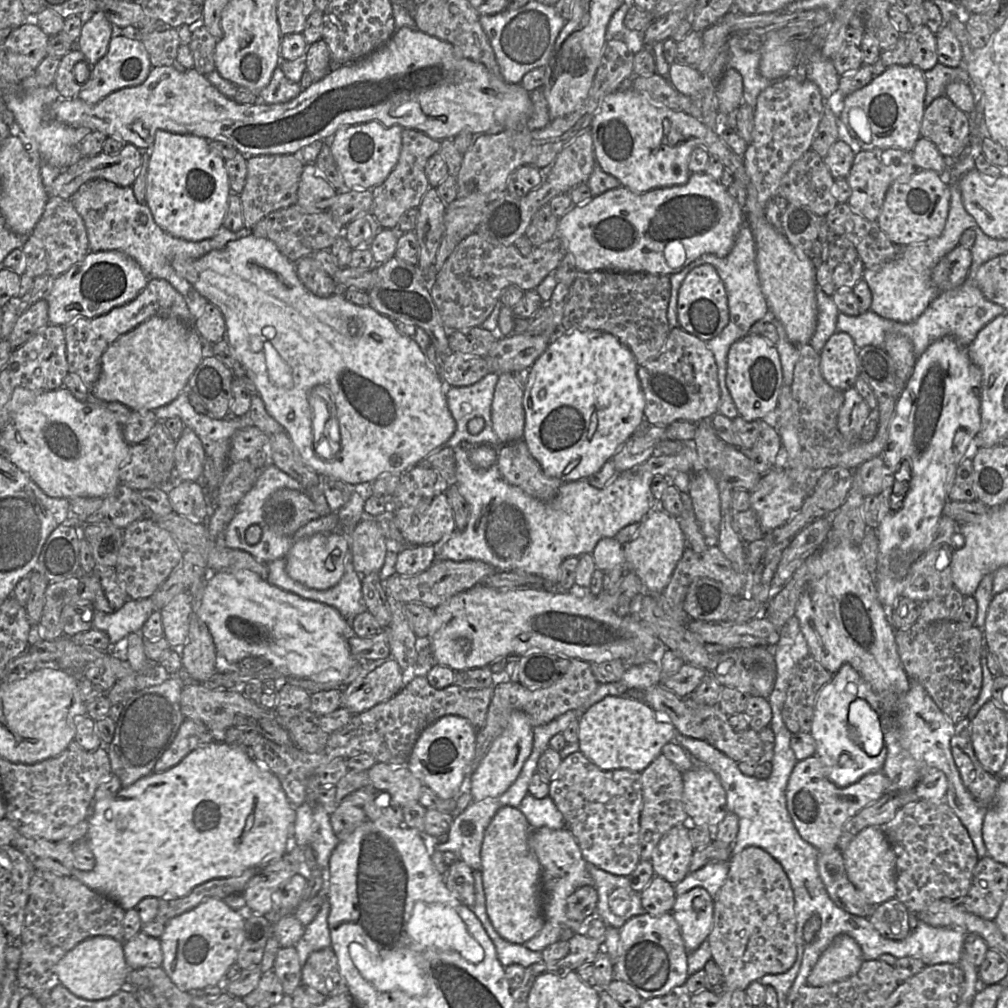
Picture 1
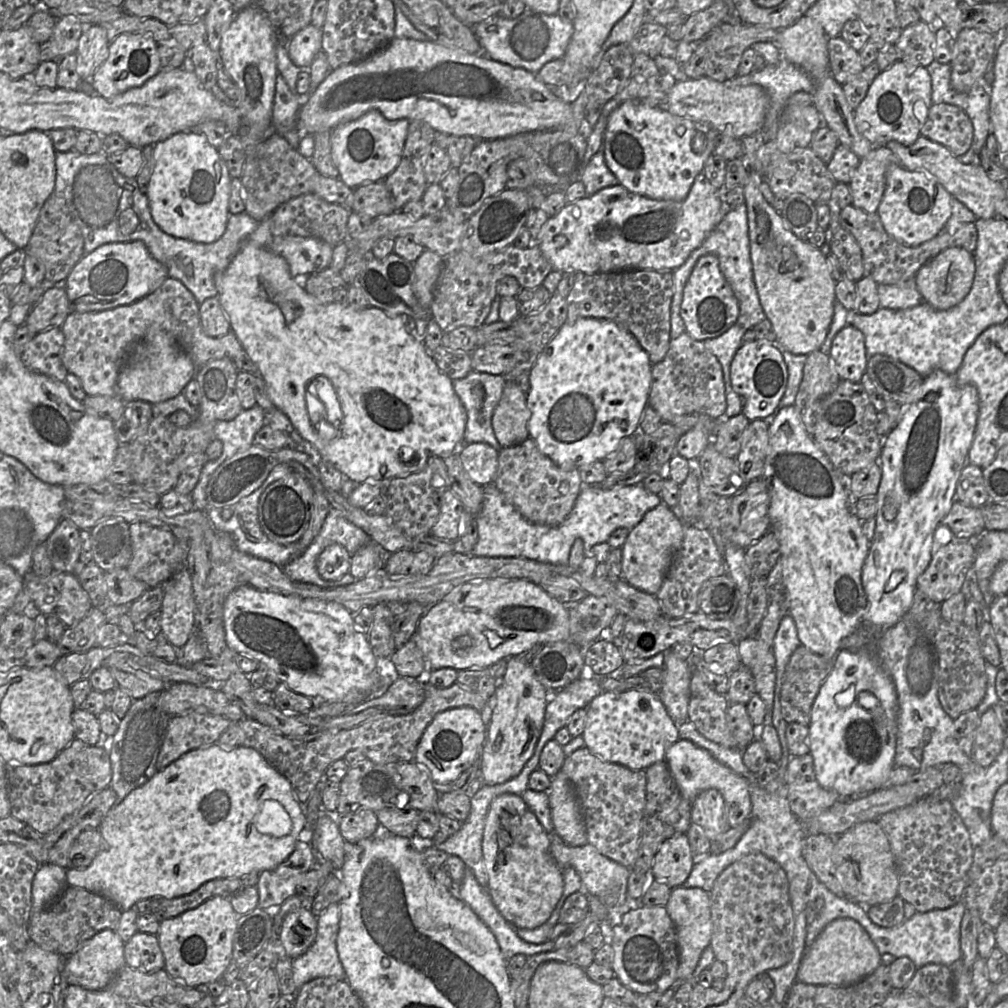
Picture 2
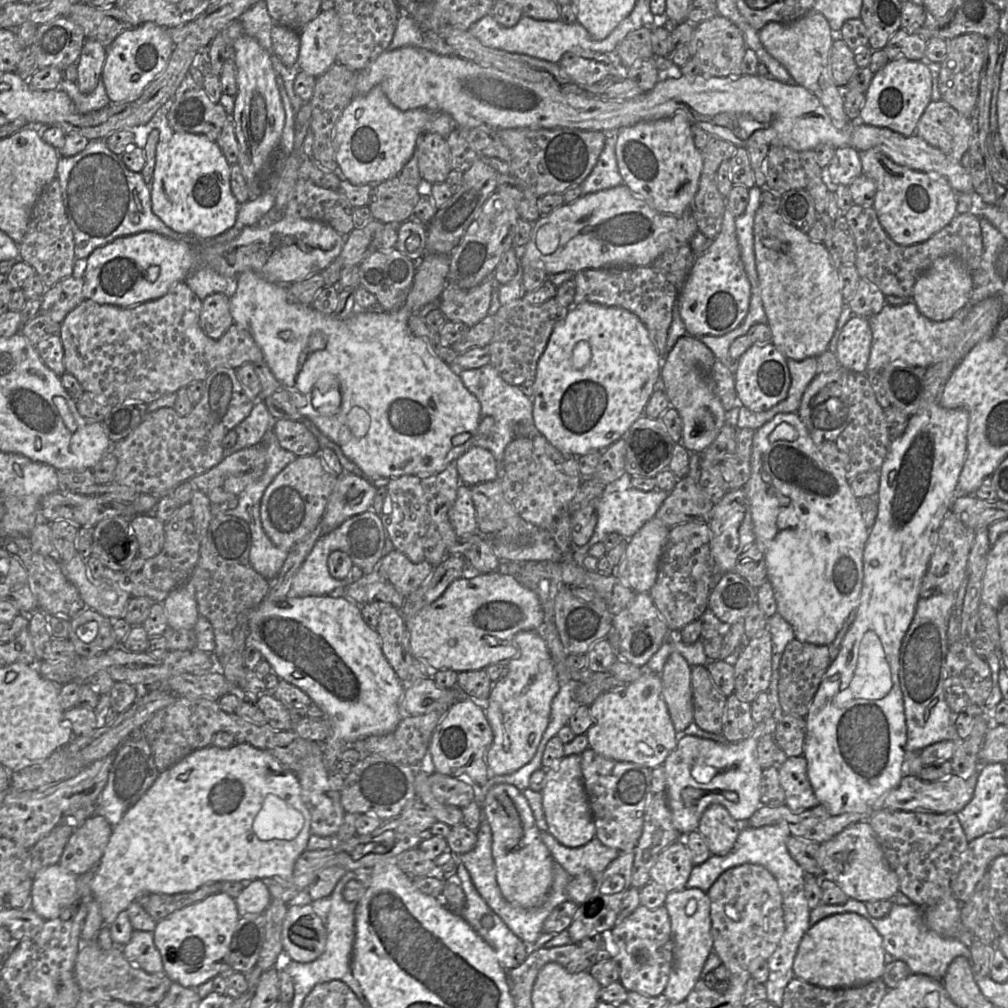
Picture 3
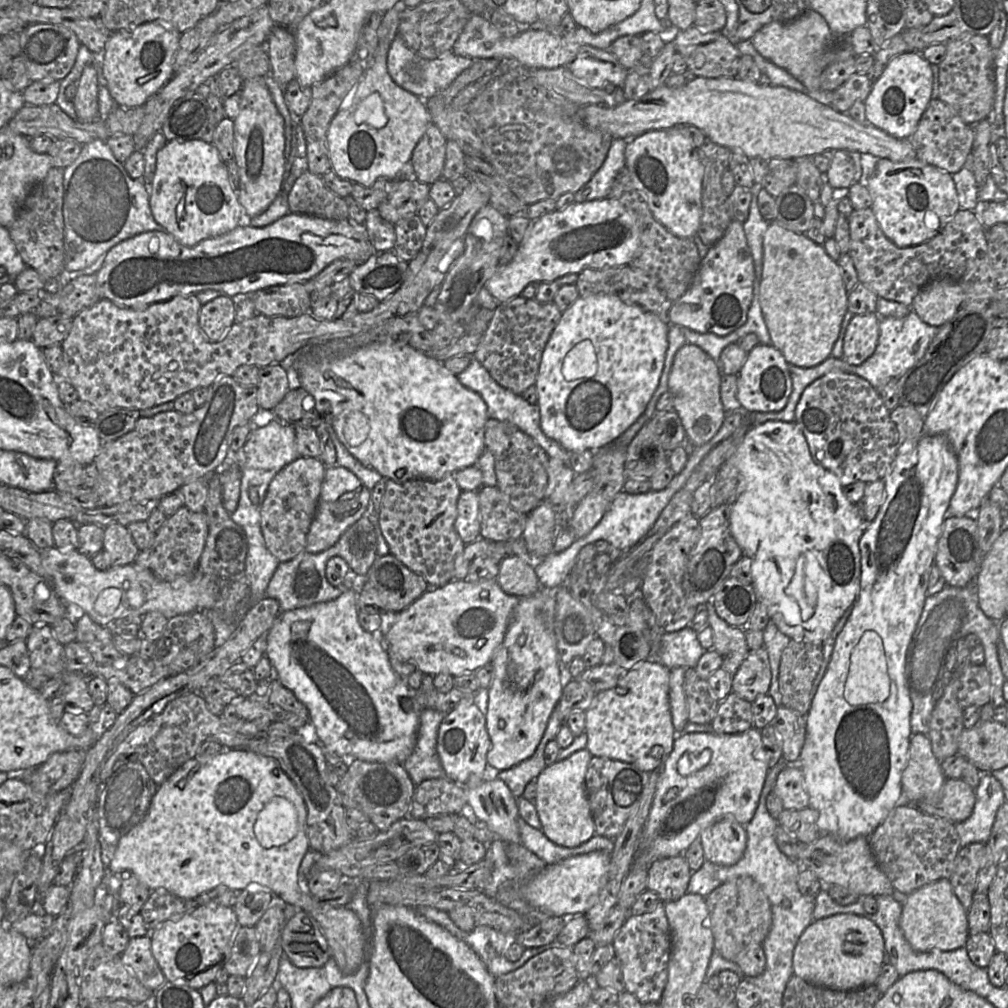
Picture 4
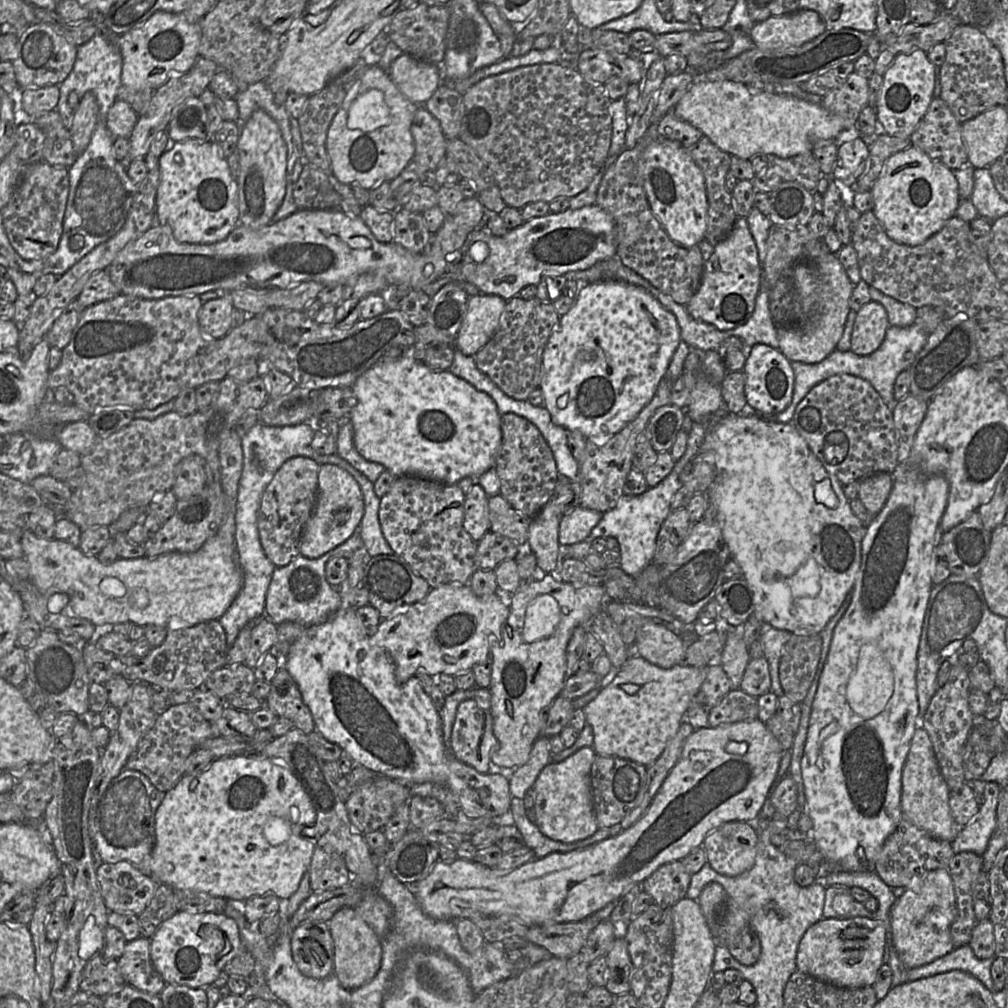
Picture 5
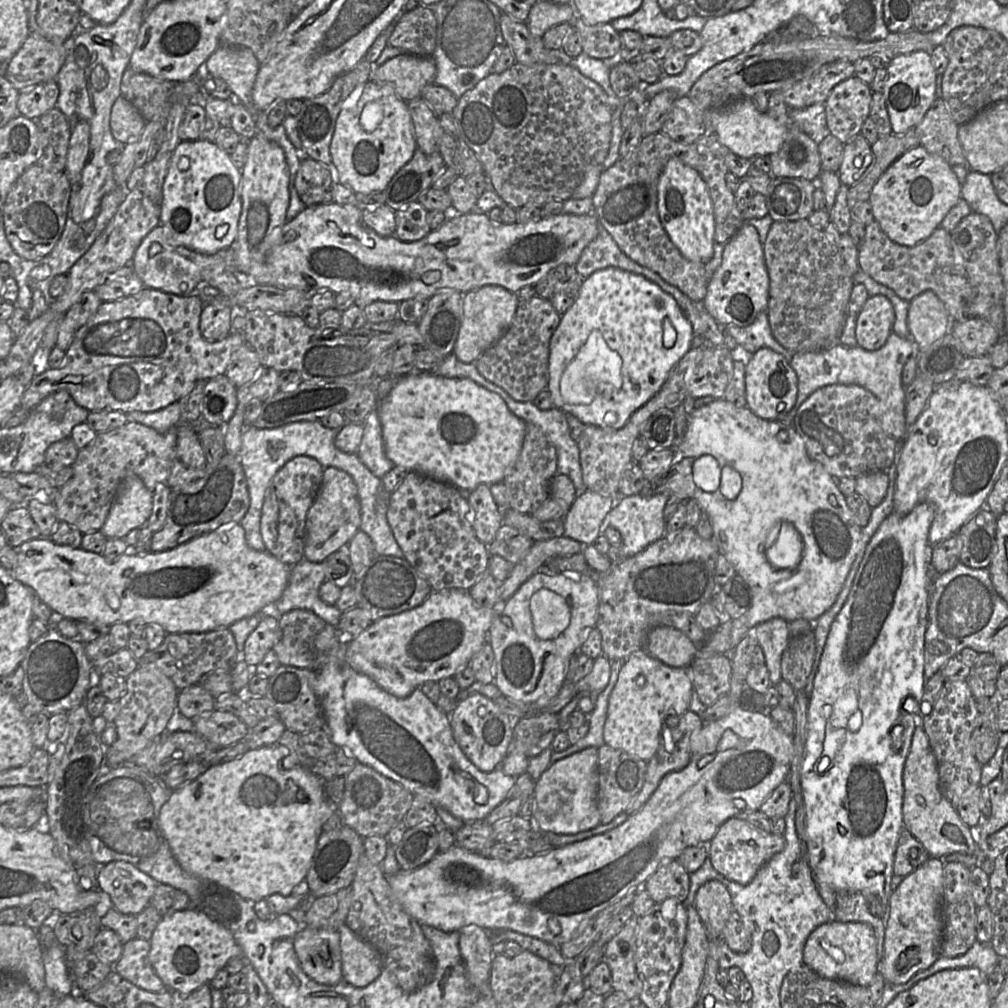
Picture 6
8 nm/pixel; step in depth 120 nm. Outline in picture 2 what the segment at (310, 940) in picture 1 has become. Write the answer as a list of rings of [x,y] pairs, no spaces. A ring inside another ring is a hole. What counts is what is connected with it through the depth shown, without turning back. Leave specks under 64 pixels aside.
[[[338,903],[330,904],[317,916],[317,933],[313,944],[303,955],[292,960],[293,981],[297,991],[316,978],[335,977],[346,980],[336,950],[339,919]]]

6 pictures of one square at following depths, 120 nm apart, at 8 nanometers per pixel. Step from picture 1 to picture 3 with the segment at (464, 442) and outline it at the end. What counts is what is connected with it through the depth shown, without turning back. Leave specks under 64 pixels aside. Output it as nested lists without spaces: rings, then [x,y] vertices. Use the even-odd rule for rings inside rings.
[[[487,364],[480,368],[475,369],[457,369],[457,374],[460,377],[464,386],[475,395],[480,404],[481,404],[481,415],[490,416],[494,420],[494,424],[492,426],[491,432],[486,437],[478,437],[478,430],[475,435],[475,441],[473,446],[483,447],[489,450],[496,459],[496,469],[497,469],[497,477],[499,475],[499,463],[502,462],[504,451],[507,445],[516,437],[528,437],[533,438],[537,435],[541,435],[540,432],[534,425],[533,420],[533,401],[528,396],[524,395],[524,393],[520,390],[519,387],[510,385],[505,382],[497,370],[491,364]]]

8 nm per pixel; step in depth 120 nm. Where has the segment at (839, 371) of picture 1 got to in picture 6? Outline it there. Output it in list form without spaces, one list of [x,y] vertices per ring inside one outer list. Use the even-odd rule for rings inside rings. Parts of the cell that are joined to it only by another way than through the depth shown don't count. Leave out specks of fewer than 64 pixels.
[[[881,294],[869,296],[856,319],[857,346],[874,351],[881,348],[893,332],[895,312],[890,300]]]

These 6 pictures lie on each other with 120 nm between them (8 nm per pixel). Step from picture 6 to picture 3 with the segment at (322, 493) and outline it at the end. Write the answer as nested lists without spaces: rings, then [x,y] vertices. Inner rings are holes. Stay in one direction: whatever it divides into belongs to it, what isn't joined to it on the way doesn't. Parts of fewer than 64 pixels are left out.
[[[350,472],[336,477],[318,527],[326,534],[351,516],[371,509],[377,488],[367,480]]]

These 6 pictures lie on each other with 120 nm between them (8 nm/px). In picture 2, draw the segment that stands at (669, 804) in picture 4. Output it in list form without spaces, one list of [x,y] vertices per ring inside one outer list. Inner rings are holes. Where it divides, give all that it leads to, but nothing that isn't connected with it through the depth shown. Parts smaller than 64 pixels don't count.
[[[749,636],[738,642],[738,653],[742,665],[747,666],[754,677],[756,693],[766,705],[765,723],[771,723],[776,680],[772,647],[756,636]],[[679,738],[666,751],[665,761],[682,795],[692,802],[703,790],[715,788],[723,795],[727,807],[727,823],[734,827],[751,814],[749,781],[729,767],[720,763],[706,749],[687,739]]]

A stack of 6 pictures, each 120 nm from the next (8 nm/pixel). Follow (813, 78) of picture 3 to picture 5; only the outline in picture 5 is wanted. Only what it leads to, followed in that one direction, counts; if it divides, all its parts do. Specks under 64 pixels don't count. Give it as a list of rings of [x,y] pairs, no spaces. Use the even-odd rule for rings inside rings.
[[[799,9],[756,23],[750,31],[750,37],[754,47],[767,51],[799,47],[825,30],[825,22],[816,11]]]

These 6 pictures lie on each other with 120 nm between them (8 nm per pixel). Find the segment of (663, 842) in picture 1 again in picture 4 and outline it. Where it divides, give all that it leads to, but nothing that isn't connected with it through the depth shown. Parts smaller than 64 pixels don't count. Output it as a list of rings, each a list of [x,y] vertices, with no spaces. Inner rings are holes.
[[[683,854],[653,861],[648,868],[647,889],[664,902],[672,902],[687,893],[692,870]]]

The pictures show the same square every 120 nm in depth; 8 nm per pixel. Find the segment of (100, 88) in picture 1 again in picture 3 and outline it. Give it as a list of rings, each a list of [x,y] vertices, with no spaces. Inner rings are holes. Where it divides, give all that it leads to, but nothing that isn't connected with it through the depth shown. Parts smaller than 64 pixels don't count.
[[[154,22],[143,23],[118,35],[111,45],[106,48],[106,60],[101,74],[101,80],[105,85],[110,102],[119,104],[138,99],[144,89],[165,69],[174,47],[175,44],[167,29]]]

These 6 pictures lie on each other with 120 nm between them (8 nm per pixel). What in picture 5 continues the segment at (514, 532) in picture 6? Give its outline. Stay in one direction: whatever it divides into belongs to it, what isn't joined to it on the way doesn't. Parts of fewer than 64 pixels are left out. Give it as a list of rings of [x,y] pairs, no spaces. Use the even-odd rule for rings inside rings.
[[[488,531],[477,542],[477,550],[474,557],[476,568],[491,569],[506,559],[514,559],[519,552],[519,545],[508,537]]]

